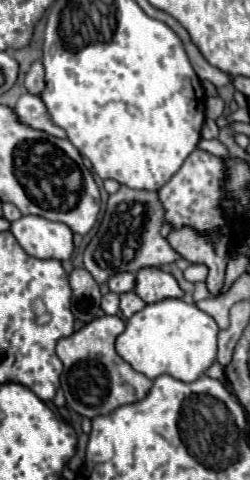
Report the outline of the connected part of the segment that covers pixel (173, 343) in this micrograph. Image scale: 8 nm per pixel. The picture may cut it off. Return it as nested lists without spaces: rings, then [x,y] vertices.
[[[168,298],[148,304],[126,320],[126,330],[116,338],[116,352],[138,372],[148,378],[170,374],[182,382],[198,380],[216,362],[216,322],[196,304]]]

